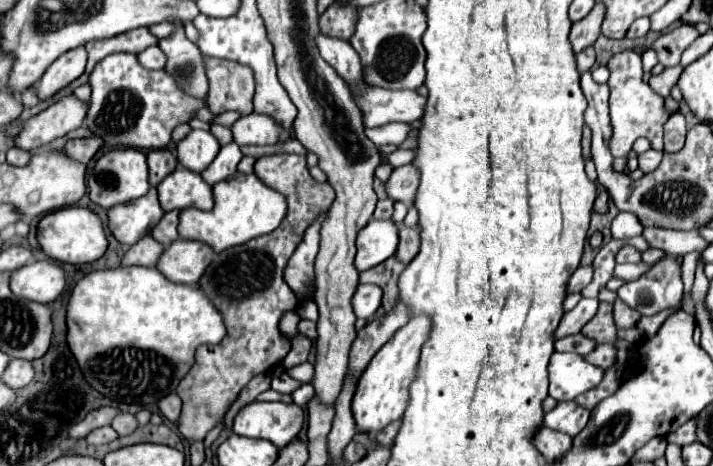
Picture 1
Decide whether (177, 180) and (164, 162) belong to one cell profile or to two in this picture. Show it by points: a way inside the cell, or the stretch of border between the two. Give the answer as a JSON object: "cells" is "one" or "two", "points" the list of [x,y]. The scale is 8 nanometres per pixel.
{"cells":"two","points":[[156,188],[170,173],[172,173],[172,171],[174,171],[174,169],[176,169],[177,166],[179,166]]}

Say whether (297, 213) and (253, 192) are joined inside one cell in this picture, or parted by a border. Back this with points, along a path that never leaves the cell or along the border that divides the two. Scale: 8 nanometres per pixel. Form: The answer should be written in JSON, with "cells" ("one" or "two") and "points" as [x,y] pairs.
{"cells":"two","points":[[272,232],[284,220],[287,213],[287,203],[285,202],[284,195],[270,189],[270,187],[258,179],[257,175],[253,174]]}

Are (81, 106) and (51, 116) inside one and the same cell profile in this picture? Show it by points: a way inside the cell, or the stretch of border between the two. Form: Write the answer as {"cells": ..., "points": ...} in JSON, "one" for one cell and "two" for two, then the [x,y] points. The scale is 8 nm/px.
{"cells":"one","points":[[64,111]]}

